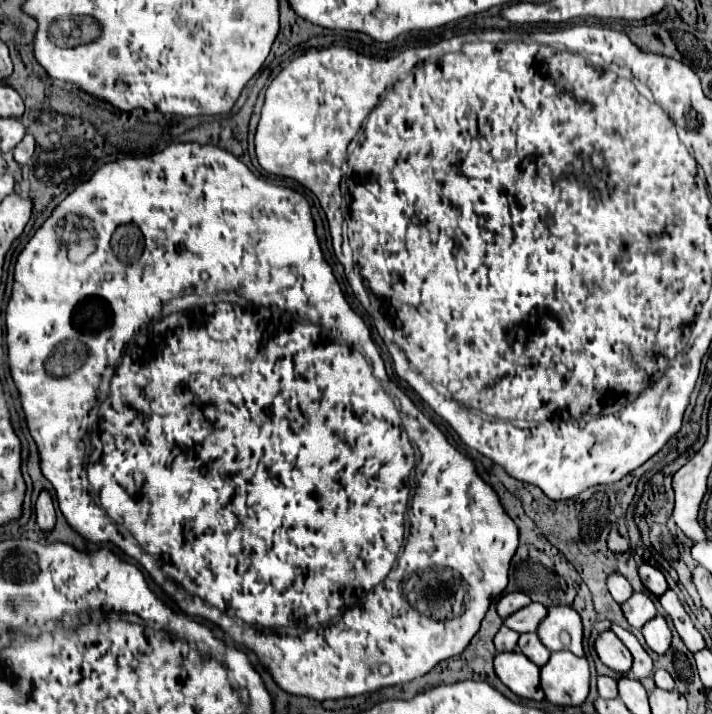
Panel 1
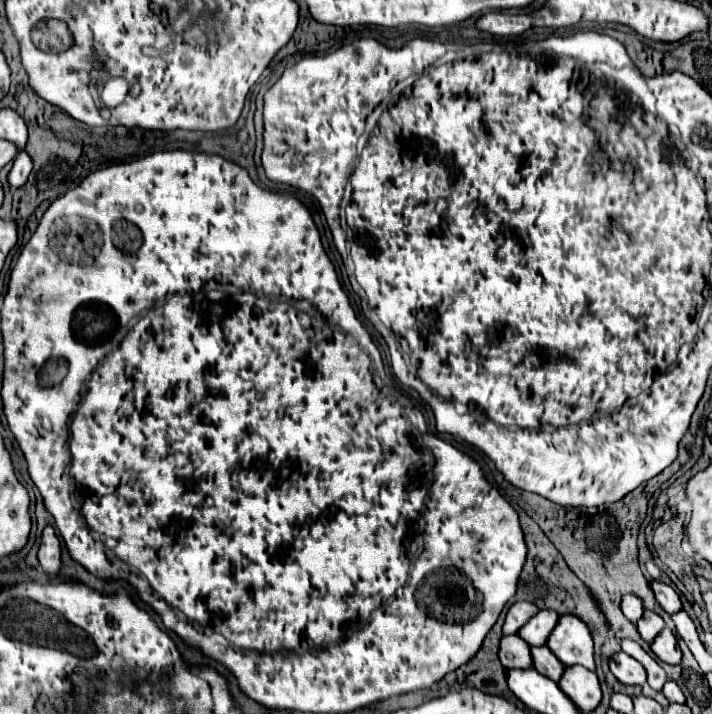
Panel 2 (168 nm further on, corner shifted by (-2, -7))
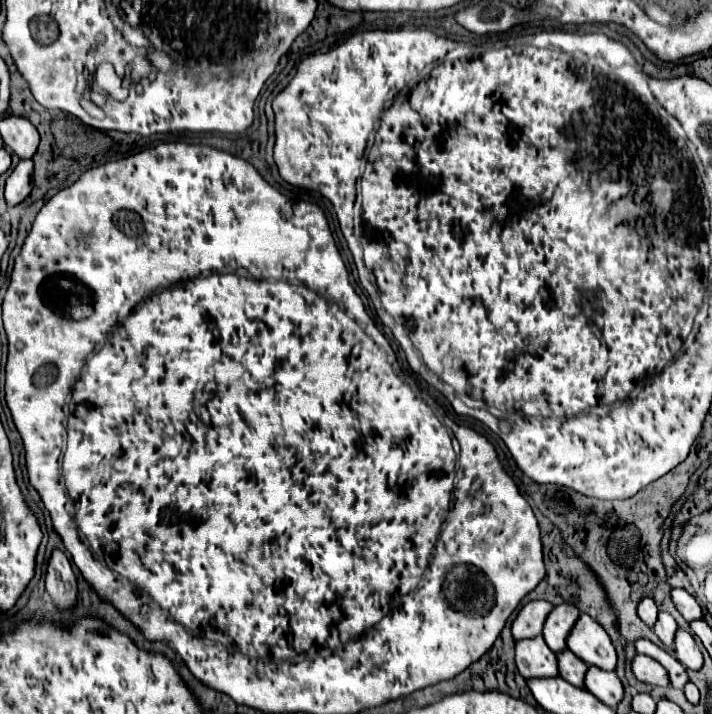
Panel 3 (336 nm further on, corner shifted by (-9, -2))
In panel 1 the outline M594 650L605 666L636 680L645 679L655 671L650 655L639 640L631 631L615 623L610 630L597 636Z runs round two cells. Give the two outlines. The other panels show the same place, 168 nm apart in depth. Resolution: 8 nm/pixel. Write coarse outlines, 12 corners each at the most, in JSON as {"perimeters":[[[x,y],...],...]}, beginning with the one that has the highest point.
{"perimeters":[[[615,623],[610,630],[631,653],[628,675],[640,680],[655,671],[634,634]],[[612,630],[597,636],[594,650],[605,666],[623,675],[631,653]]]}

